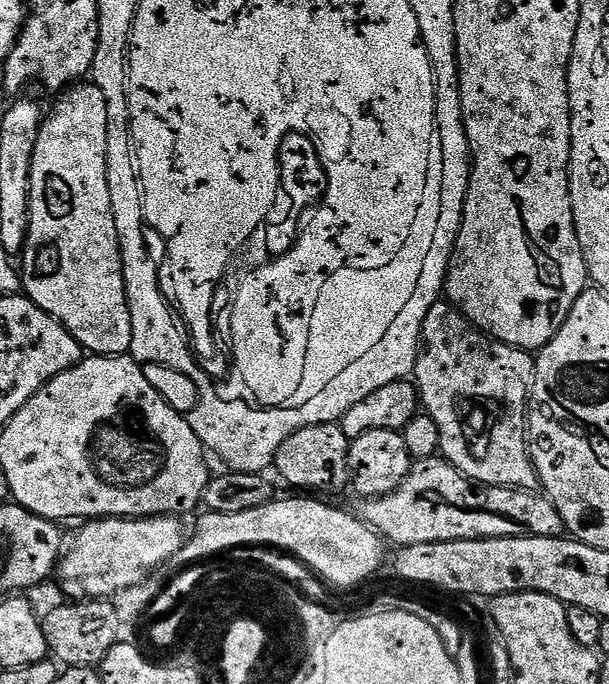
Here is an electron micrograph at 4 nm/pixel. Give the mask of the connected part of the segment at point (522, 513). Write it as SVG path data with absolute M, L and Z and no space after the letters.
M439 455L415 461L396 492L365 499L363 504L360 519L395 546L487 536L564 536L566 532L560 511L539 491L475 483Z

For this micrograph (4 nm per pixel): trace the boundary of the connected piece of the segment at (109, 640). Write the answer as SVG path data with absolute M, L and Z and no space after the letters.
M107 599L64 603L68 604L52 608L42 616L51 655L64 666L93 667L103 664L106 654L121 639L118 610Z

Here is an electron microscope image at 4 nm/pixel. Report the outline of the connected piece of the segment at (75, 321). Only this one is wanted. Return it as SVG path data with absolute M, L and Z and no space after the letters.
M80 82L69 87L60 98L52 113L43 117L38 142L34 146L34 166L30 174L30 222L22 253L22 292L39 308L46 310L46 314L53 316L79 342L81 349L97 356L123 356L132 347L132 327L122 274L118 226L114 226L110 182L106 182L106 94L102 94L96 84Z

